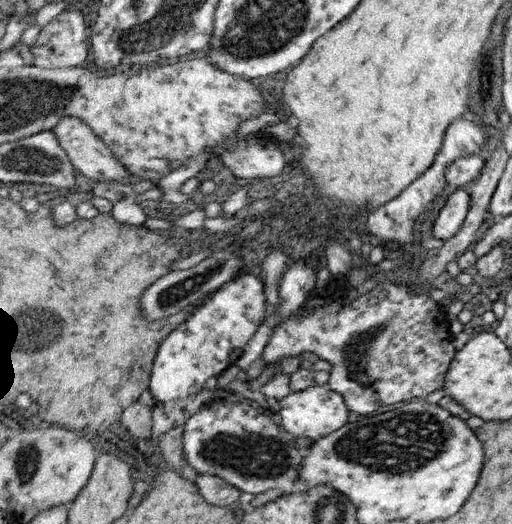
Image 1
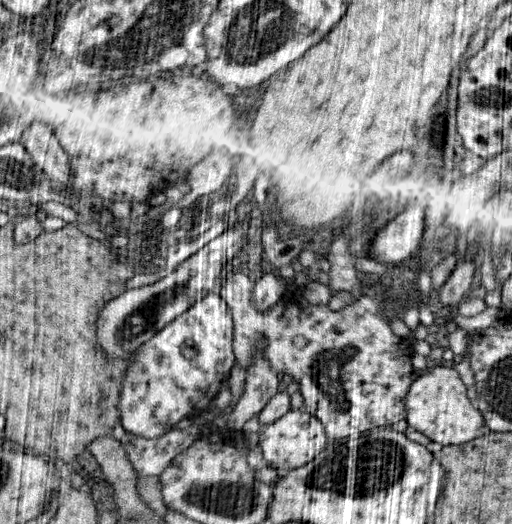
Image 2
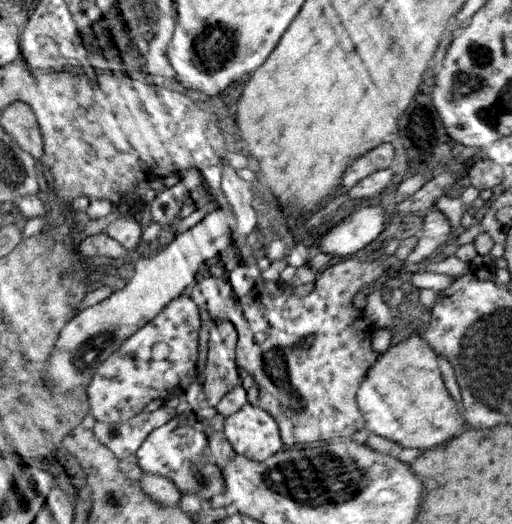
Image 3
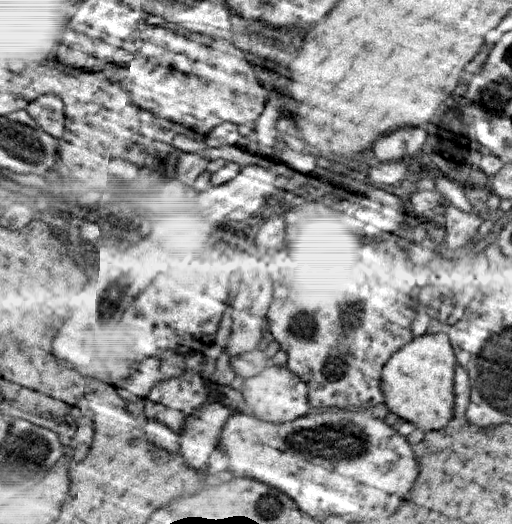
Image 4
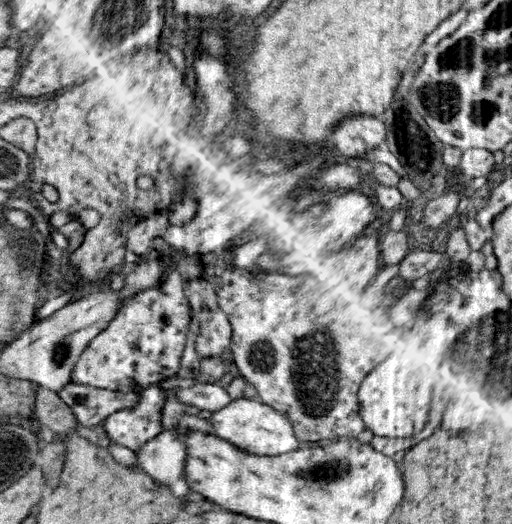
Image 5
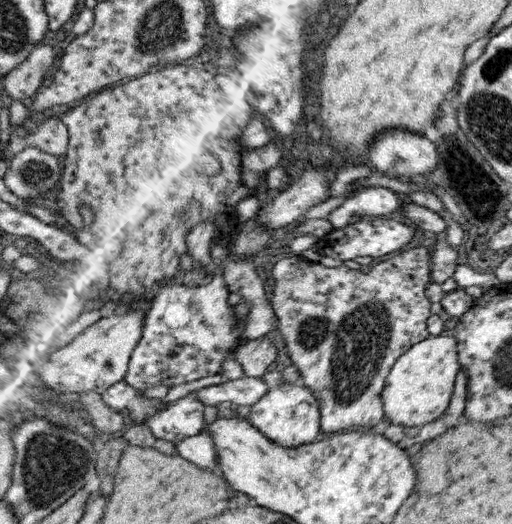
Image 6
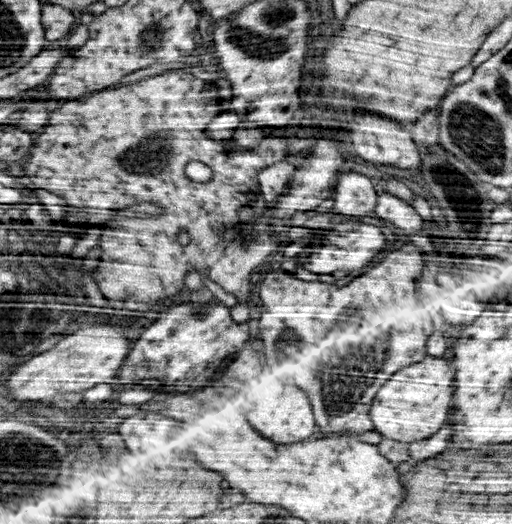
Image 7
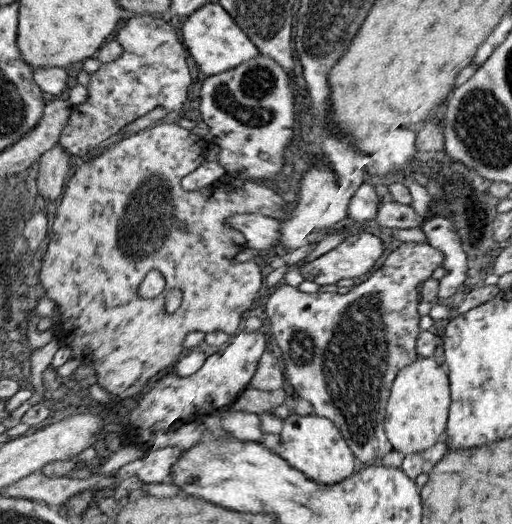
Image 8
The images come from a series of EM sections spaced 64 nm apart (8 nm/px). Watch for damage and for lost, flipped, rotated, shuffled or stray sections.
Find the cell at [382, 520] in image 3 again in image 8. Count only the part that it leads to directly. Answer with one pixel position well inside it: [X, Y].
[373, 507]

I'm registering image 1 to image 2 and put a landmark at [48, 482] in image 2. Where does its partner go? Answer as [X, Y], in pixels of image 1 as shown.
[77, 457]

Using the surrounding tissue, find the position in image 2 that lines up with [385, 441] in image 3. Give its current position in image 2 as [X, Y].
[416, 434]

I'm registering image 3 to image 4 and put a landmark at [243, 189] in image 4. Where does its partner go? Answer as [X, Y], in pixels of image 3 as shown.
[218, 226]

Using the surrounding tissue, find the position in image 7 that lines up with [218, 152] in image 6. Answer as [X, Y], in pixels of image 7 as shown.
[204, 163]

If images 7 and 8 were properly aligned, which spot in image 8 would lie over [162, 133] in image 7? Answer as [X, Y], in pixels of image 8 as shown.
[152, 189]

